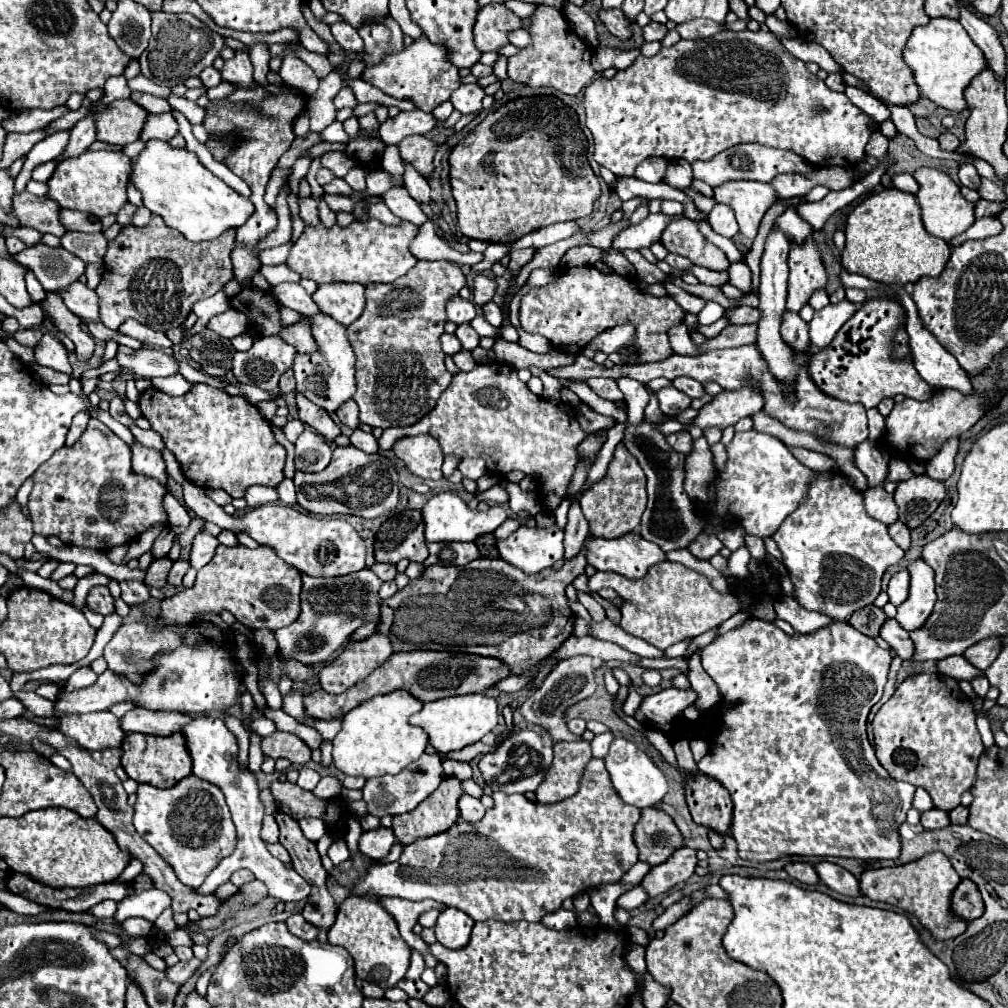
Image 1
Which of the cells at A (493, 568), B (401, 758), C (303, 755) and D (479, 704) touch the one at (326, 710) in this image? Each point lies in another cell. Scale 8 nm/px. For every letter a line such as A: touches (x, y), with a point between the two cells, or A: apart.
A: touches (459, 652)
B: touches (386, 693)
C: apart
D: touches (454, 695)

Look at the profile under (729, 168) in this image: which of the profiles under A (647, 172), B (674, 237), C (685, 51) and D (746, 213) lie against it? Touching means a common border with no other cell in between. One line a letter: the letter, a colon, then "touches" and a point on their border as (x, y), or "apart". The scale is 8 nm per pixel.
A: apart
B: apart
C: touches (756, 143)
D: touches (743, 180)

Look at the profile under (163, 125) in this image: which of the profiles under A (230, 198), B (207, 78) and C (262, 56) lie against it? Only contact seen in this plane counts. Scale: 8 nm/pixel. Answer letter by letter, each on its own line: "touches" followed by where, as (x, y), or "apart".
A: touches (156, 139)
B: apart
C: apart

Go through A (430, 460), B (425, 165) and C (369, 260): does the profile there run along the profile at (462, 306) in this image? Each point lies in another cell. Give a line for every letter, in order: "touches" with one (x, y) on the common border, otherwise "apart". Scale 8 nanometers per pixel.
A: apart
B: apart
C: apart

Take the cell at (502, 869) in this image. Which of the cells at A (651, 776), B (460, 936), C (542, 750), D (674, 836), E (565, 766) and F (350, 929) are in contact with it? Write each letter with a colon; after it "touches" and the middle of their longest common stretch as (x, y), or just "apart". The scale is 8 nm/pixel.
A: touches (616, 790)
B: touches (462, 911)
C: touches (508, 793)
D: touches (633, 835)
E: touches (573, 793)
F: touches (364, 896)

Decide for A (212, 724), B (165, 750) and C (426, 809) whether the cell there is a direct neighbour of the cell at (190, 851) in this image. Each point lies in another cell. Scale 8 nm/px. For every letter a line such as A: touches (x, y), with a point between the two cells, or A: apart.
A: touches (231, 818)
B: touches (165, 787)
C: apart

